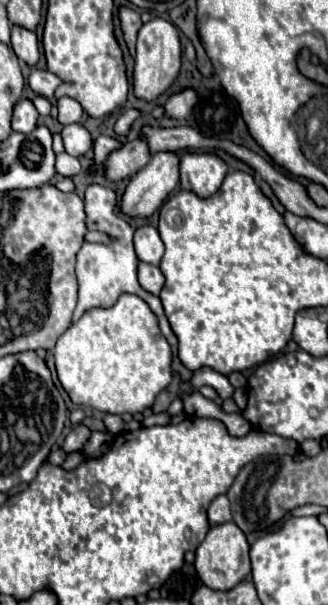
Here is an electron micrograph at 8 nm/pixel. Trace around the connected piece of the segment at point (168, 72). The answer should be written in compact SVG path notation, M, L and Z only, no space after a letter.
M153 18L151 22L143 24L137 36L137 56L135 56L135 96L143 100L153 100L163 94L171 82L177 78L181 68L181 44L179 32L171 22L163 18Z

